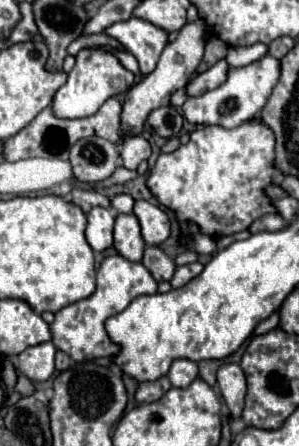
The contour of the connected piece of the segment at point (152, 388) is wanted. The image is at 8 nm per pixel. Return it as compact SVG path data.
M166 376L152 380L152 382L142 382L142 384L138 384L138 390L136 390L136 402L154 402L154 400L162 398L170 388L172 388L172 384Z

